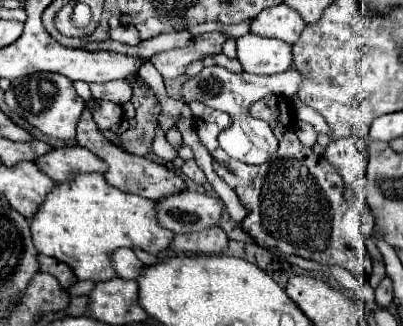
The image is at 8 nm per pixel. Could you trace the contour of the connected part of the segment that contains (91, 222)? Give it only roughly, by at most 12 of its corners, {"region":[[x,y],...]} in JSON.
{"region":[[92,173],[50,191],[30,231],[80,281],[174,233],[154,201]]}

